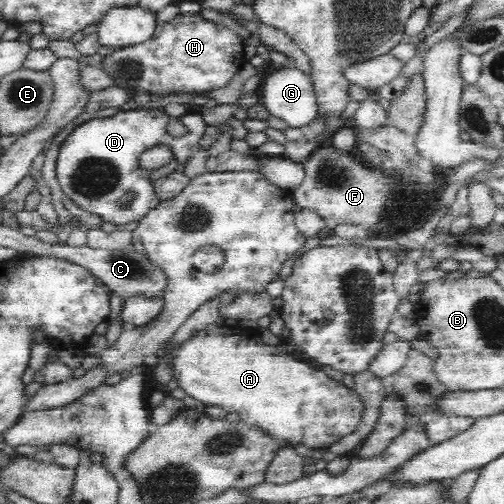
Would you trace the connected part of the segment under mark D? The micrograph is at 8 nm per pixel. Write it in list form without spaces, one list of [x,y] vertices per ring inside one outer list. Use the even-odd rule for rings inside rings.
[[[132,109],[119,111],[113,116],[106,116],[101,119],[90,119],[85,123],[77,124],[75,129],[61,142],[56,158],[56,178],[63,194],[73,200],[80,208],[96,214],[104,223],[115,225],[128,224],[128,222],[139,221],[152,207],[156,206],[160,199],[156,194],[154,182],[166,176],[176,169],[177,165],[186,164],[188,160],[197,152],[202,134],[208,124],[200,114],[186,114],[179,117],[180,122],[188,129],[188,134],[182,137],[174,137],[166,131],[166,126],[172,118],[163,109]],[[158,144],[166,144],[172,150],[172,158],[166,165],[152,170],[146,170],[139,166],[138,157],[144,150]]]

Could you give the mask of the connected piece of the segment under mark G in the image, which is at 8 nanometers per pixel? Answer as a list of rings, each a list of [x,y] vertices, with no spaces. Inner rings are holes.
[[[296,68],[278,70],[269,75],[259,88],[258,94],[259,103],[264,106],[265,111],[272,118],[284,122],[288,129],[302,128],[310,124],[319,114],[319,103],[314,92],[314,84],[308,75]]]

